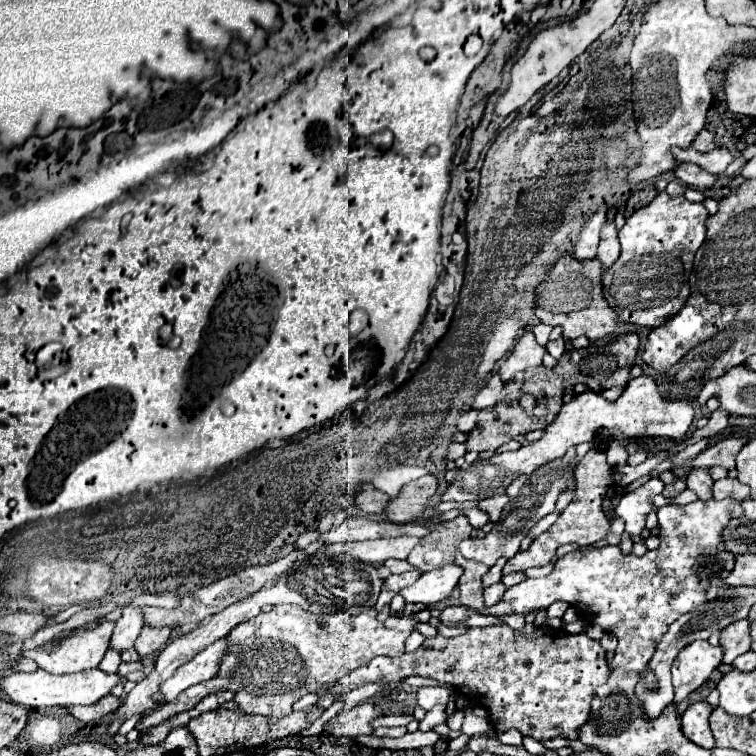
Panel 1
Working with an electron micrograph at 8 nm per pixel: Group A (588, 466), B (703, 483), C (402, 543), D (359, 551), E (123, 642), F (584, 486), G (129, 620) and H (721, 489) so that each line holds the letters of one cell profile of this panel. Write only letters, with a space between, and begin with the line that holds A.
A F
B
C D
E G
H

